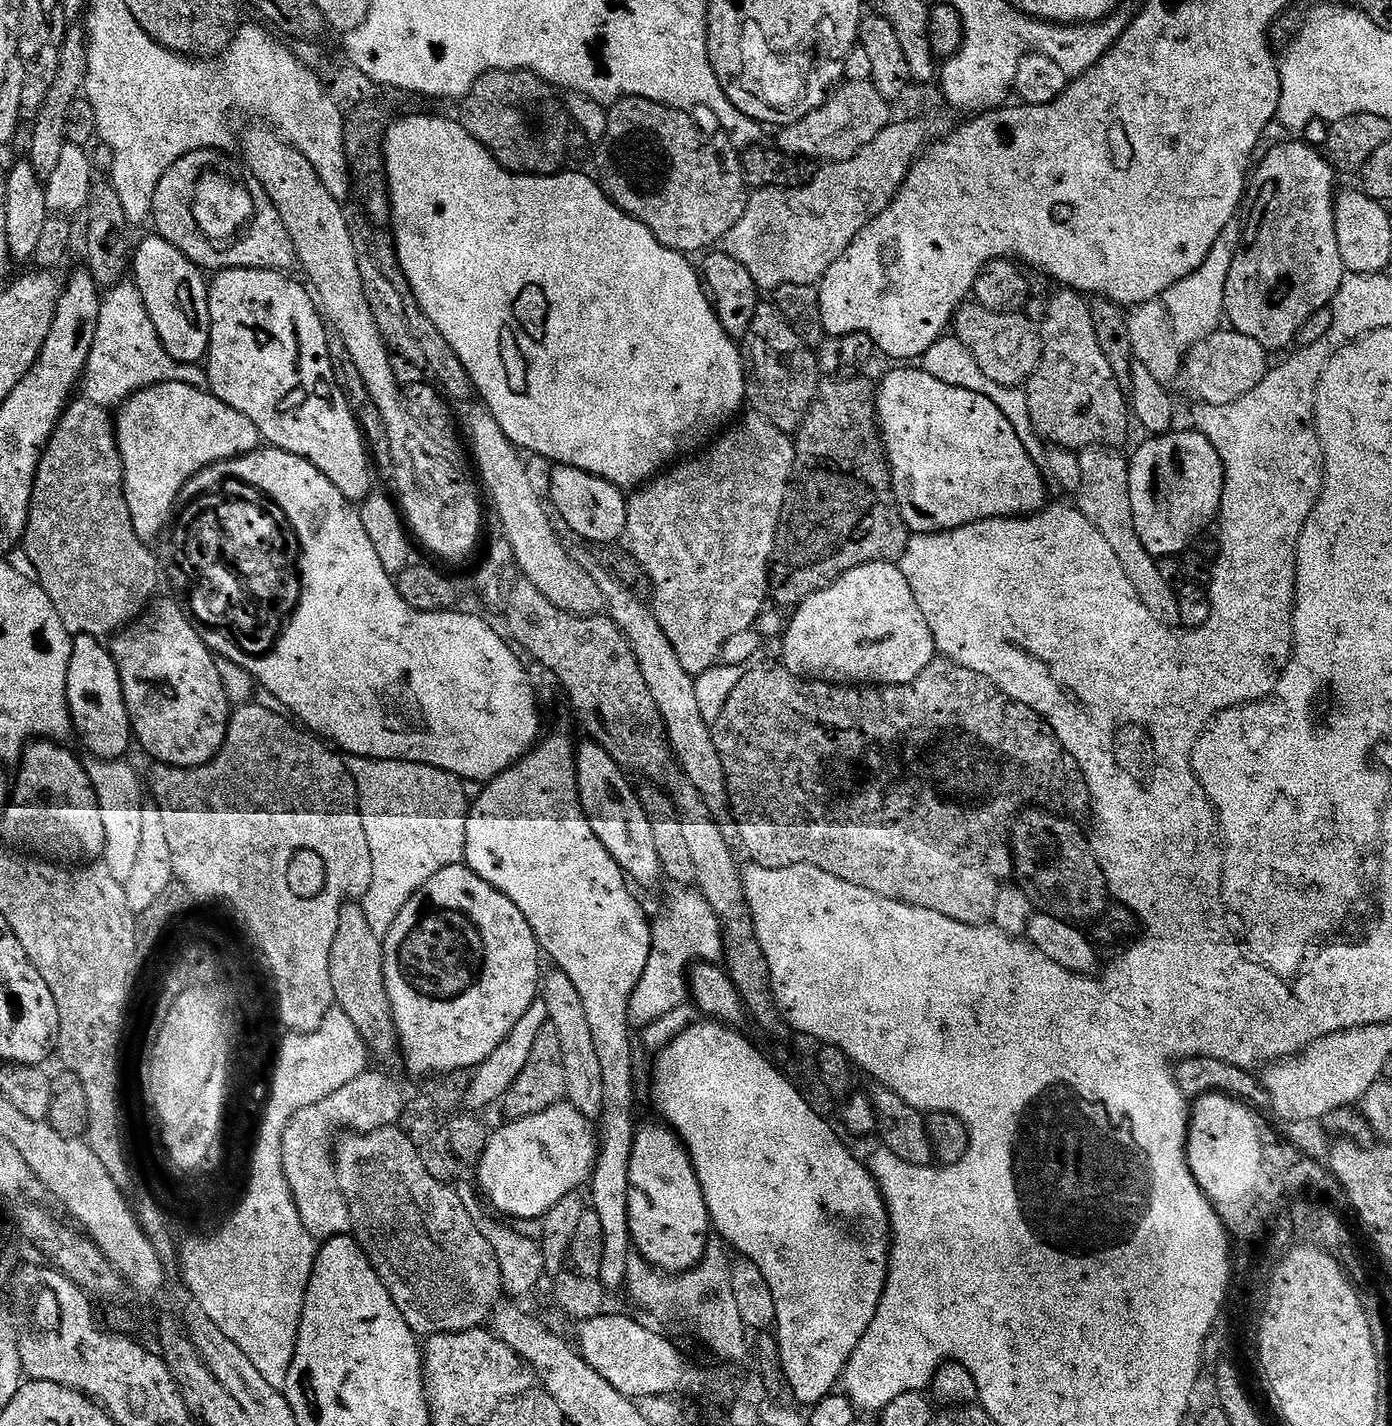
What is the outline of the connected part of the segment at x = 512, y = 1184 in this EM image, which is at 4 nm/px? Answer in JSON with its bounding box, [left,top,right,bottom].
[478,1102,598,1221]

